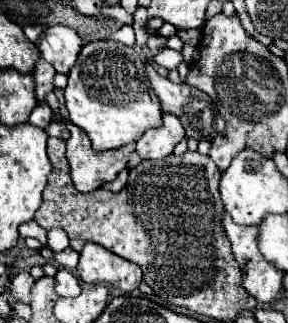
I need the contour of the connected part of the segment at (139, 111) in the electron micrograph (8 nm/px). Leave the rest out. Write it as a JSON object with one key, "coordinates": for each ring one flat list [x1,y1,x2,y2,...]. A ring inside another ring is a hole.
{"coordinates":[[94,41,82,47,76,65,70,69,64,97,66,97,66,109,70,113,70,121,88,133,94,151,110,151,134,143,146,129,162,125,160,101,156,99,156,93,152,93,150,81,146,77,144,61,132,47,126,47,116,41]]}

